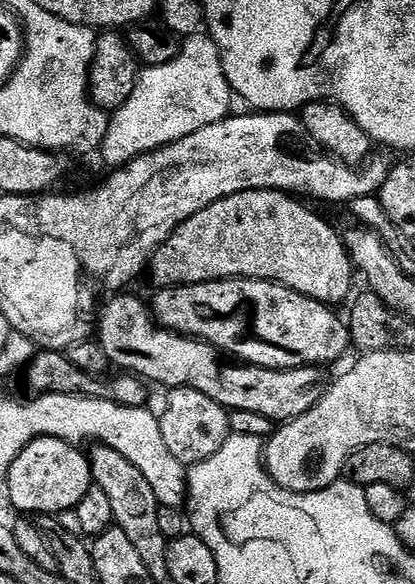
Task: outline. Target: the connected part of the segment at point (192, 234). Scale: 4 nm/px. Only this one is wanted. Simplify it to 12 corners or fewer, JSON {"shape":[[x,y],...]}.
{"shape":[[276,189],[185,219],[149,262],[159,287],[274,281],[352,296],[338,228]]}

